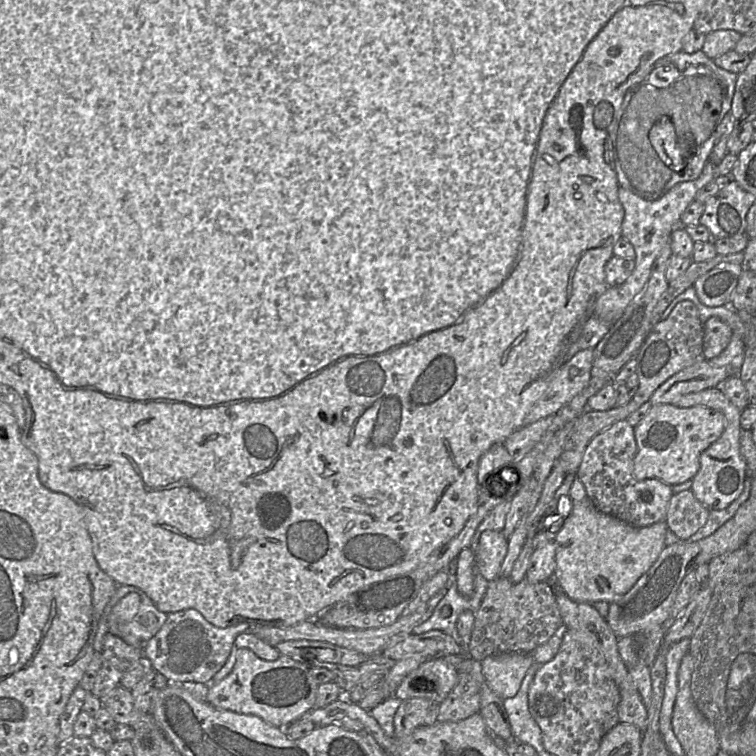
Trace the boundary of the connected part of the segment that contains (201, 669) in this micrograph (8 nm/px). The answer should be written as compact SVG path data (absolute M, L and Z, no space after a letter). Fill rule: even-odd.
M195 609L167 613L161 629L144 646L143 655L152 662L154 670L164 675L170 683L196 682L209 685L227 661L236 637L249 630L251 626L246 622L218 628Z

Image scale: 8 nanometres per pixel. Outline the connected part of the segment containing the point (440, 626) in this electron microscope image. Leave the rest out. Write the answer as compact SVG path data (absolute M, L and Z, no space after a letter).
M452 561L448 567L449 579L446 594L435 607L432 615L417 625L411 634L420 635L430 630L439 630L453 638L458 638L456 621L459 615L465 610L477 612L490 582L477 571L475 565L474 590L472 595L465 597L457 590L455 571L456 564L455 561Z

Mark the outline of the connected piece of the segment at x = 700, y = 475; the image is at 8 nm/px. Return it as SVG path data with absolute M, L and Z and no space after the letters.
M721 387L683 395L673 405L684 408L705 406L725 416L726 426L722 435L700 455L700 469L692 479L691 490L697 500L710 510L727 508L742 493L746 479L746 464L740 453L741 410L726 397Z

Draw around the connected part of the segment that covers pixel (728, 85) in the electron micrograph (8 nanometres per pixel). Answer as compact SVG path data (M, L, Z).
M702 50L691 54L680 51L658 60L650 70L647 78L625 93L620 106L620 111L614 119L614 127L612 129L612 152L619 186L630 190L646 200L656 200L675 185L697 179L703 171L705 164L709 161L710 154L718 141L718 139L716 139L715 129L725 114L731 111L737 75L738 74L718 67L714 63L714 60L707 57Z

